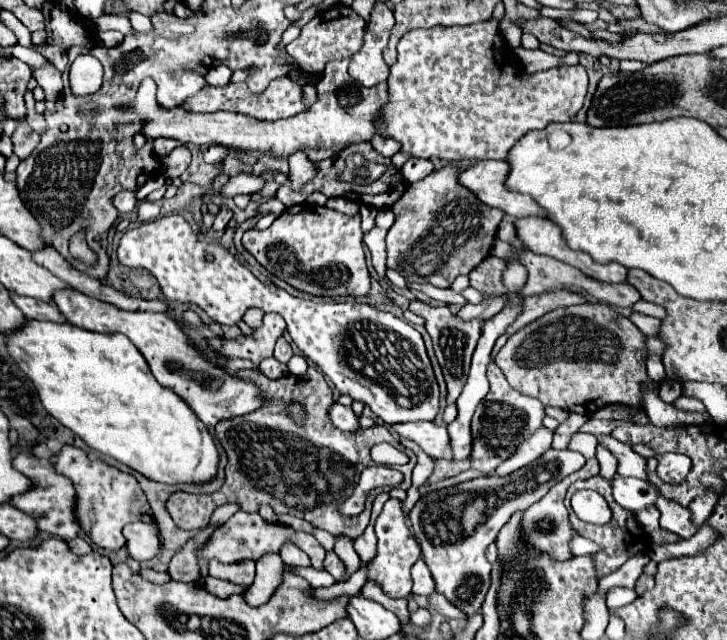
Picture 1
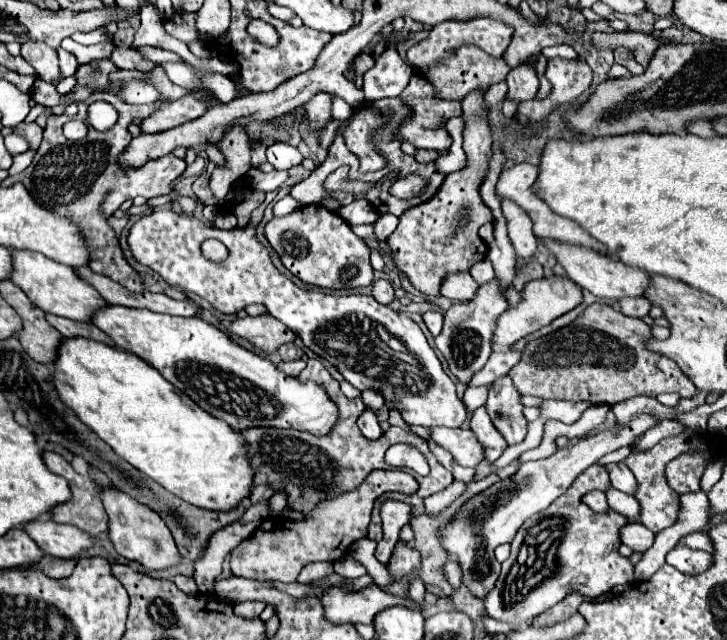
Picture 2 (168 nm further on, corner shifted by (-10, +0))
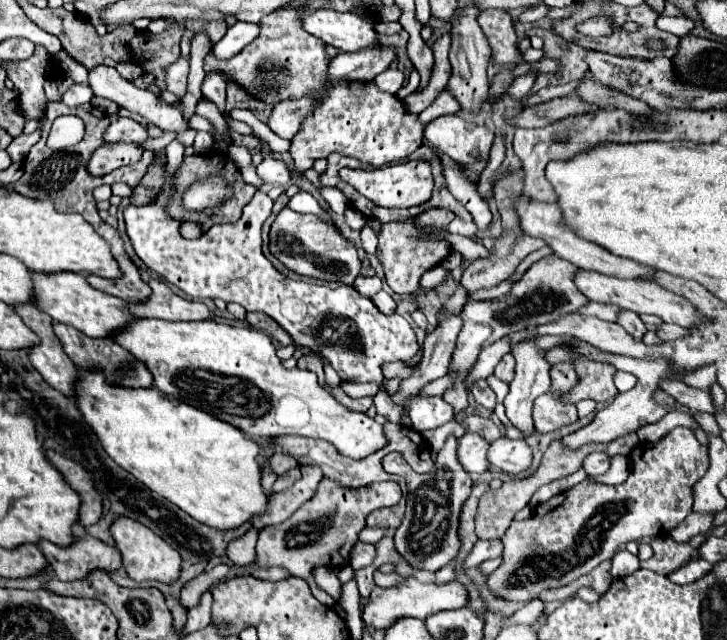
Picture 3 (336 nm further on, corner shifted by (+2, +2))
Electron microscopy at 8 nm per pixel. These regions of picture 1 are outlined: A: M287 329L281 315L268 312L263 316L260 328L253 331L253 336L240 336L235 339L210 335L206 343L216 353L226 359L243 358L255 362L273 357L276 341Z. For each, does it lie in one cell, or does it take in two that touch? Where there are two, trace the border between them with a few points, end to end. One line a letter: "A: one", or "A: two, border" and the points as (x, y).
A: one

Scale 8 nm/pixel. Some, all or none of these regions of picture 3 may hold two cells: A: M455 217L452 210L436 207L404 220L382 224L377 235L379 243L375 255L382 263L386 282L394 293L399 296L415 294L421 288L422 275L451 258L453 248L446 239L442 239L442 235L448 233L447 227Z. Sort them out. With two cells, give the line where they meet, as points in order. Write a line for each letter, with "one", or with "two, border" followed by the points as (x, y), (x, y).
A: one

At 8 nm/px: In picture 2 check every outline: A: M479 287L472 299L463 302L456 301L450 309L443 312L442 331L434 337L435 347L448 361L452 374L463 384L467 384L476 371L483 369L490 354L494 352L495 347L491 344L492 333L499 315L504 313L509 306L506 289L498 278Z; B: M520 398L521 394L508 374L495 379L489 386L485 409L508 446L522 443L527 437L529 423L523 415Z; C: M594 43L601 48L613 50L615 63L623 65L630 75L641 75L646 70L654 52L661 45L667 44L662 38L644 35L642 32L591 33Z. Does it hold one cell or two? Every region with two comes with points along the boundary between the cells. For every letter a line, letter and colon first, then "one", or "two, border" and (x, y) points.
A: one
B: one
C: two, border (613, 50), (616, 47), (625, 47), (638, 62), (645, 66)

